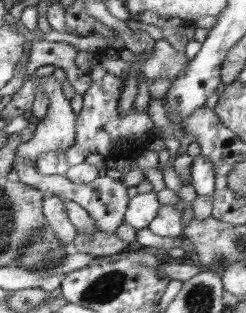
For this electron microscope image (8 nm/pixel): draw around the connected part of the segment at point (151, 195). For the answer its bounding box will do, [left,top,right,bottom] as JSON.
[125,187,161,230]

